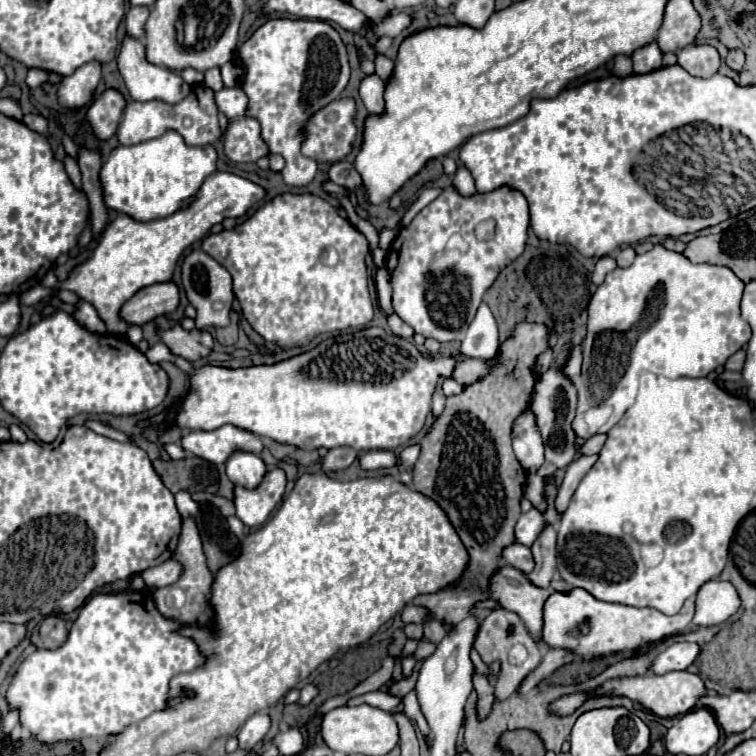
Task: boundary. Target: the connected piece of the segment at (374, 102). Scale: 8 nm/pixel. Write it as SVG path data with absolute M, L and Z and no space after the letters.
M377 73L365 75L365 79L361 81L359 95L361 95L369 113L381 113L383 111L383 89L385 89L385 81Z

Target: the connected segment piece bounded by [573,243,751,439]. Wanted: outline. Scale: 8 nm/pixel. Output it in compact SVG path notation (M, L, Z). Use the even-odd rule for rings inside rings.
M659 243L651 251L637 255L631 267L617 267L611 271L591 297L587 309L589 321L583 339L583 371L577 381L579 403L573 419L573 431L577 437L587 439L595 433L607 433L623 417L635 401L641 369L661 373L669 379L705 377L741 349L751 337L751 327L739 315L743 287L745 283L729 267L695 265L681 253L663 249Z

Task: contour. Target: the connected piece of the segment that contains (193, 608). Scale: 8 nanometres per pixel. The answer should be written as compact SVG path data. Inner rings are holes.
M185 519L183 521L183 529L181 529L181 537L179 537L179 545L173 553L173 559L179 561L183 565L183 575L179 577L177 583L169 585L169 587L161 587L159 591L153 593L153 601L159 609L159 613L167 619L173 619L173 621L181 621L181 623L207 623L209 617L211 617L211 607L207 603L207 597L209 597L209 589L211 589L211 581L213 581L213 573L207 569L207 563L205 563L205 555L203 555L203 549L201 549L201 537L199 537L199 531L197 531L197 525L193 519ZM173 587L179 587L183 593L185 593L185 603L167 603L167 595L171 593Z

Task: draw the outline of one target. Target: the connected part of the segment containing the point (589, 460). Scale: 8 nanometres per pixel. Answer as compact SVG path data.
M581 455L581 457L577 457L577 459L567 467L565 477L563 477L563 483L561 483L561 487L559 487L559 493L557 493L557 497L555 497L555 509L557 509L559 513L563 513L563 511L567 509L567 505L569 505L569 501L571 501L571 497L573 497L577 485L579 485L579 481L581 481L583 475L593 467L595 461L597 461L597 455L593 455L593 457Z

